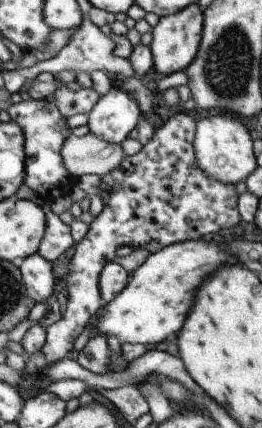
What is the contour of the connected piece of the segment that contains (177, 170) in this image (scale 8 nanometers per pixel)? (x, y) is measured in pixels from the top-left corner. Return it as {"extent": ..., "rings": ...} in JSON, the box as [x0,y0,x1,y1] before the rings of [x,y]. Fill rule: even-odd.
{"extent":[16,110,240,392],"rings":[[[176,110],[176,114],[172,114],[153,132],[152,138],[142,144],[140,151],[126,155],[117,169],[99,178],[102,210],[88,225],[85,236],[76,243],[74,254],[67,263],[64,278],[66,310],[58,321],[45,328],[42,348],[28,355],[23,377],[16,385],[22,390],[39,392],[44,380],[40,374],[47,366],[68,357],[72,343],[90,316],[104,306],[97,280],[101,268],[116,256],[118,248],[129,245],[153,253],[183,240],[208,238],[220,228],[232,228],[240,222],[234,185],[211,179],[195,165],[195,122],[189,112]]]}

